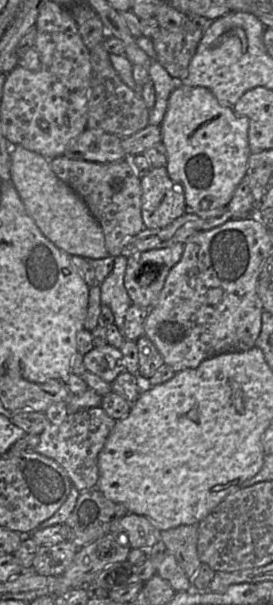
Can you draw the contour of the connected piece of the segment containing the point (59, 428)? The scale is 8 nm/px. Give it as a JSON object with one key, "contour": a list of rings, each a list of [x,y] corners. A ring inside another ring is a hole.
{"contour":[[[101,406],[79,410],[68,414],[61,423],[46,427],[34,451],[57,462],[80,492],[94,489],[99,479],[98,455],[115,424],[116,420]]]}

